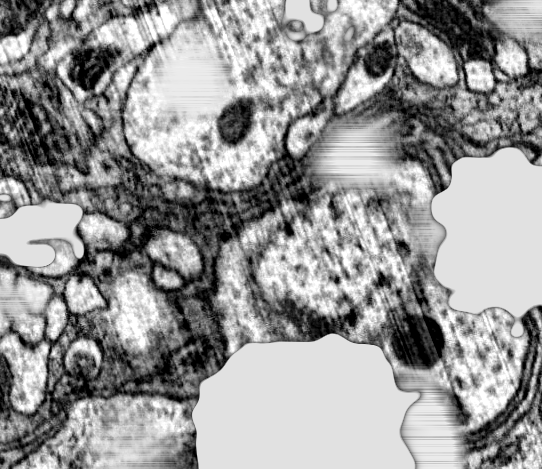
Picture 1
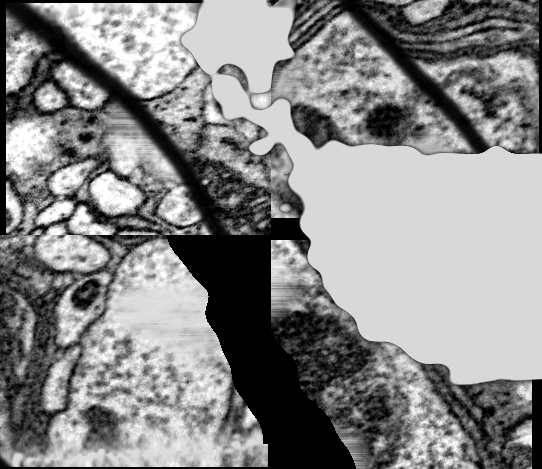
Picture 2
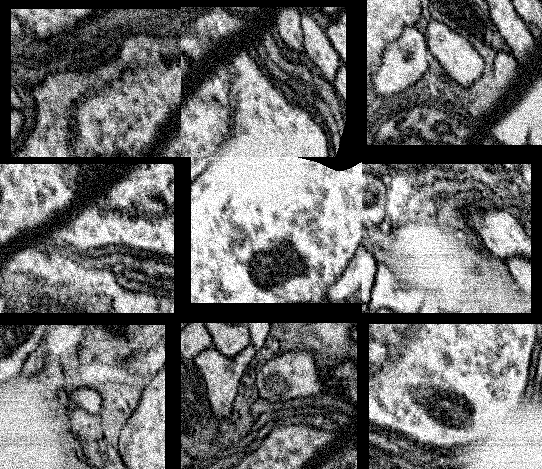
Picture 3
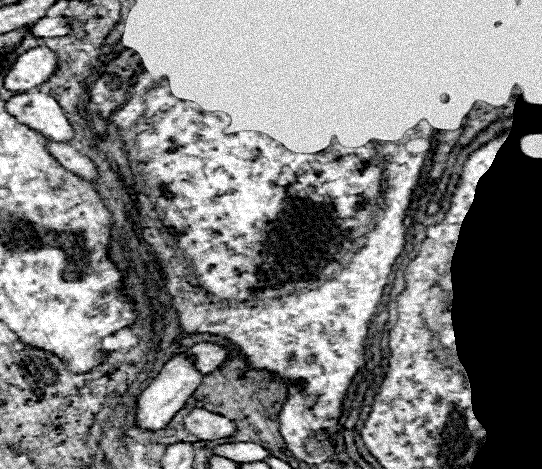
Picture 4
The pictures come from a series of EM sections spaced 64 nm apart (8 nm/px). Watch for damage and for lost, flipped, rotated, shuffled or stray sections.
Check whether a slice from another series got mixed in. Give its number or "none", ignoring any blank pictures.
none

